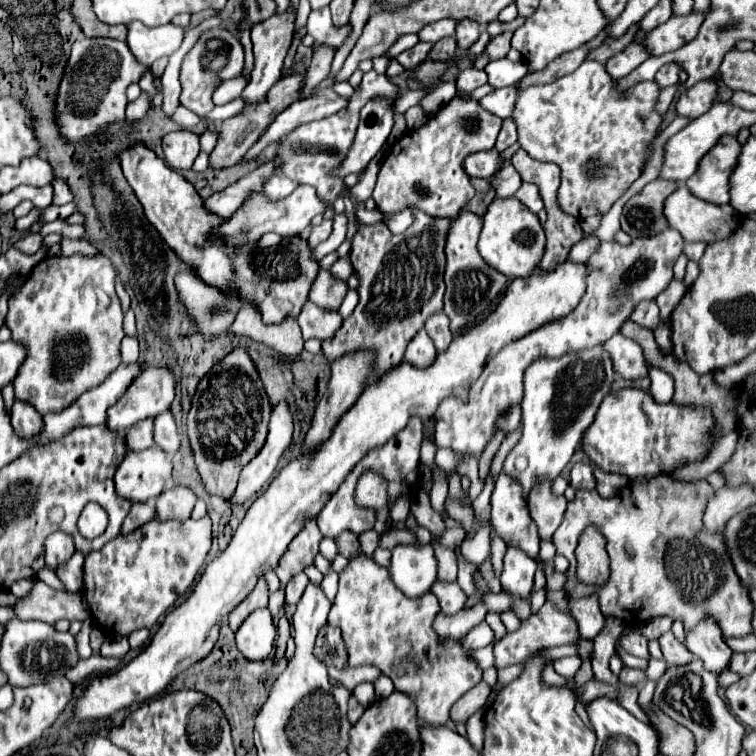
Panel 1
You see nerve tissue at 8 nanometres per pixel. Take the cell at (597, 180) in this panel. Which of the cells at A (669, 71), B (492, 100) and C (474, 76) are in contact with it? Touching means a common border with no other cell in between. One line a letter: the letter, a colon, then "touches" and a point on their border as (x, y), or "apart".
A: touches (657, 84)
B: touches (515, 103)
C: apart

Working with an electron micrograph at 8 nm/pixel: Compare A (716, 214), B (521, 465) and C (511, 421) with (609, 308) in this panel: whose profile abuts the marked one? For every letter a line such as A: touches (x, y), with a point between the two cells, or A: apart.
A: touches (677, 232)
B: touches (552, 357)
C: touches (503, 413)

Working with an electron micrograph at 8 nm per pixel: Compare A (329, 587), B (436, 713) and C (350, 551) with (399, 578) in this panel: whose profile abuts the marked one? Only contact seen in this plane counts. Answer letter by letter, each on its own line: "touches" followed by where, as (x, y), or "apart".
A: apart
B: touches (400, 588)
C: apart

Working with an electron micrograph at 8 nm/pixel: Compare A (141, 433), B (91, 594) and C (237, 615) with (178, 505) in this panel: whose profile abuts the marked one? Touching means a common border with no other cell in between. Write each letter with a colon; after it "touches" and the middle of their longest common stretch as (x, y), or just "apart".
A: apart
B: touches (171, 518)
C: apart

